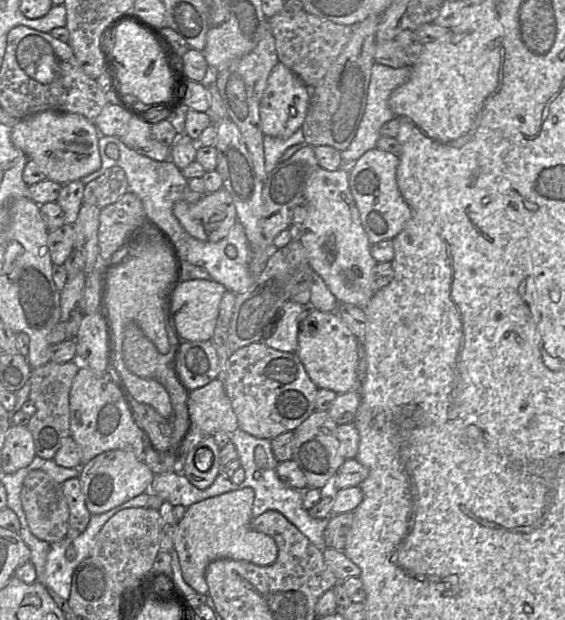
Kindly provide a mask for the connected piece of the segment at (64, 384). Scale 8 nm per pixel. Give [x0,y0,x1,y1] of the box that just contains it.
[27,360,80,459]

